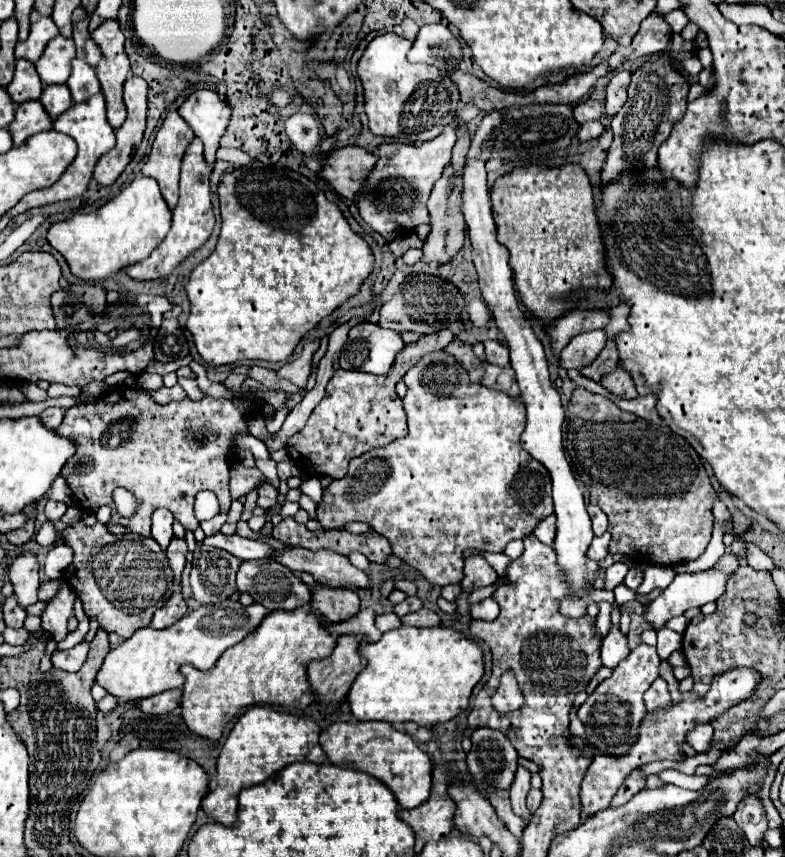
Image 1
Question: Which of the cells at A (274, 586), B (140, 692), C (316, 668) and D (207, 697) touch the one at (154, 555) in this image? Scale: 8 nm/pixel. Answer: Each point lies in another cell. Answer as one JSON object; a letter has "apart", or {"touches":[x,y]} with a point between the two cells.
{"A":"apart","B":{"touches":[135,631]},"C":"apart","D":"apart"}

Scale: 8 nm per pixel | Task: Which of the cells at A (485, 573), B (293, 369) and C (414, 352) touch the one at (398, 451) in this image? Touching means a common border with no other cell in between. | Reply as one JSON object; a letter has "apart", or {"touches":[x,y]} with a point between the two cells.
{"A":{"touches":[462,570]},"B":"apart","C":{"touches":[381,446]}}

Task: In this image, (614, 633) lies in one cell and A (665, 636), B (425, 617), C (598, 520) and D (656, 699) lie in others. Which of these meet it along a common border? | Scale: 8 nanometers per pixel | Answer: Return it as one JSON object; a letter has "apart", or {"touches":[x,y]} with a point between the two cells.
{"A":"apart","B":"apart","C":"apart","D":"apart"}

